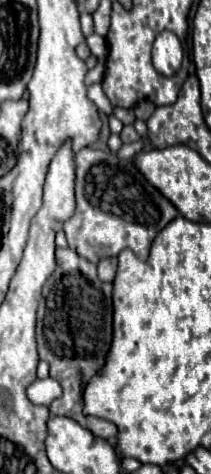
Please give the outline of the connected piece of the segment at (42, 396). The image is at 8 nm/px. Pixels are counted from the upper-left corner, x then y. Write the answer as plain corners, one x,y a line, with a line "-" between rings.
48,377
48,379
36,379
30,387
28,387
28,399
36,405
50,405
54,399
58,399
62,395
62,387
56,379

